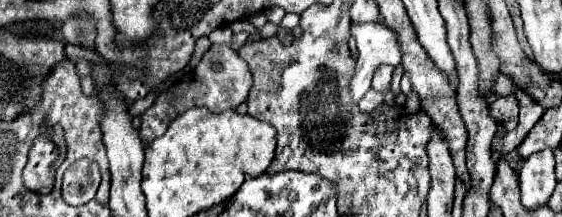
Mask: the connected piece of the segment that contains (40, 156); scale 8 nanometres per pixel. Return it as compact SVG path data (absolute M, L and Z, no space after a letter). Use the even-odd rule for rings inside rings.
M45 131L37 137L29 151L29 161L23 171L25 185L37 193L51 193L55 183L53 163L59 157L59 149L51 141L51 131Z

